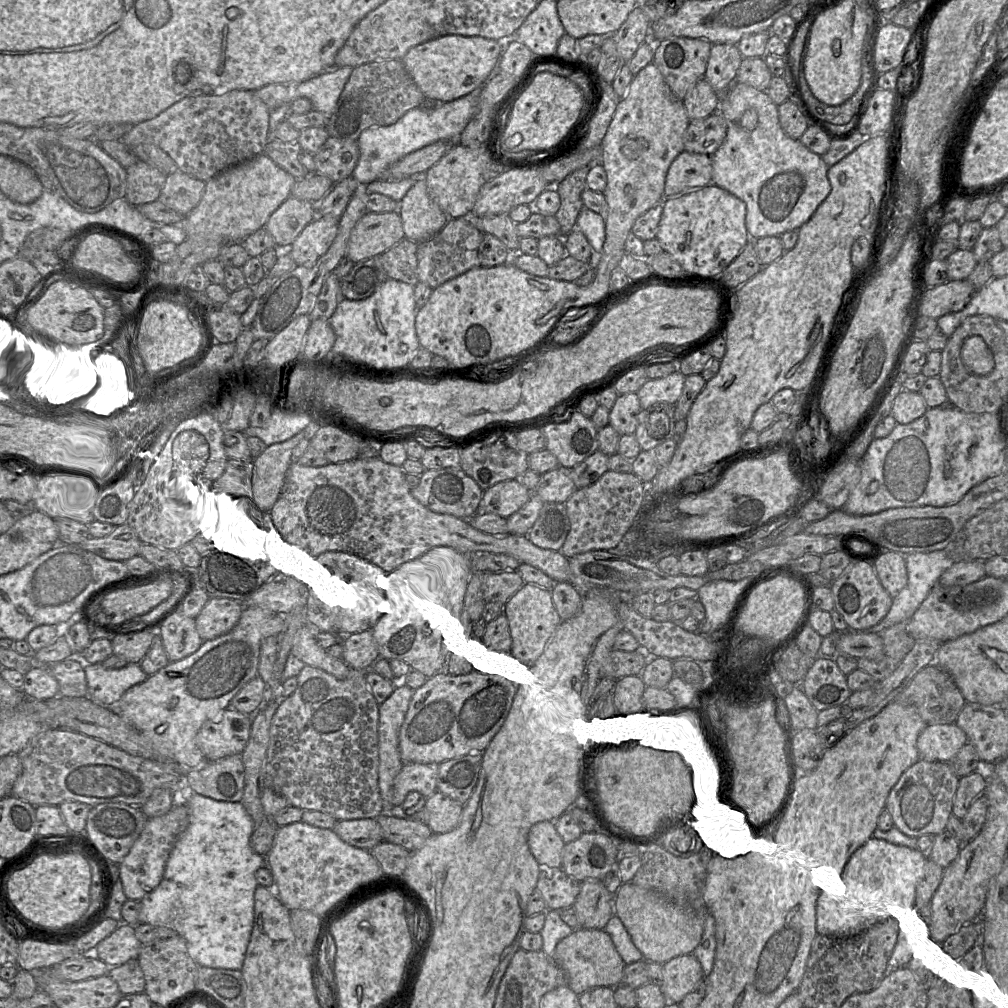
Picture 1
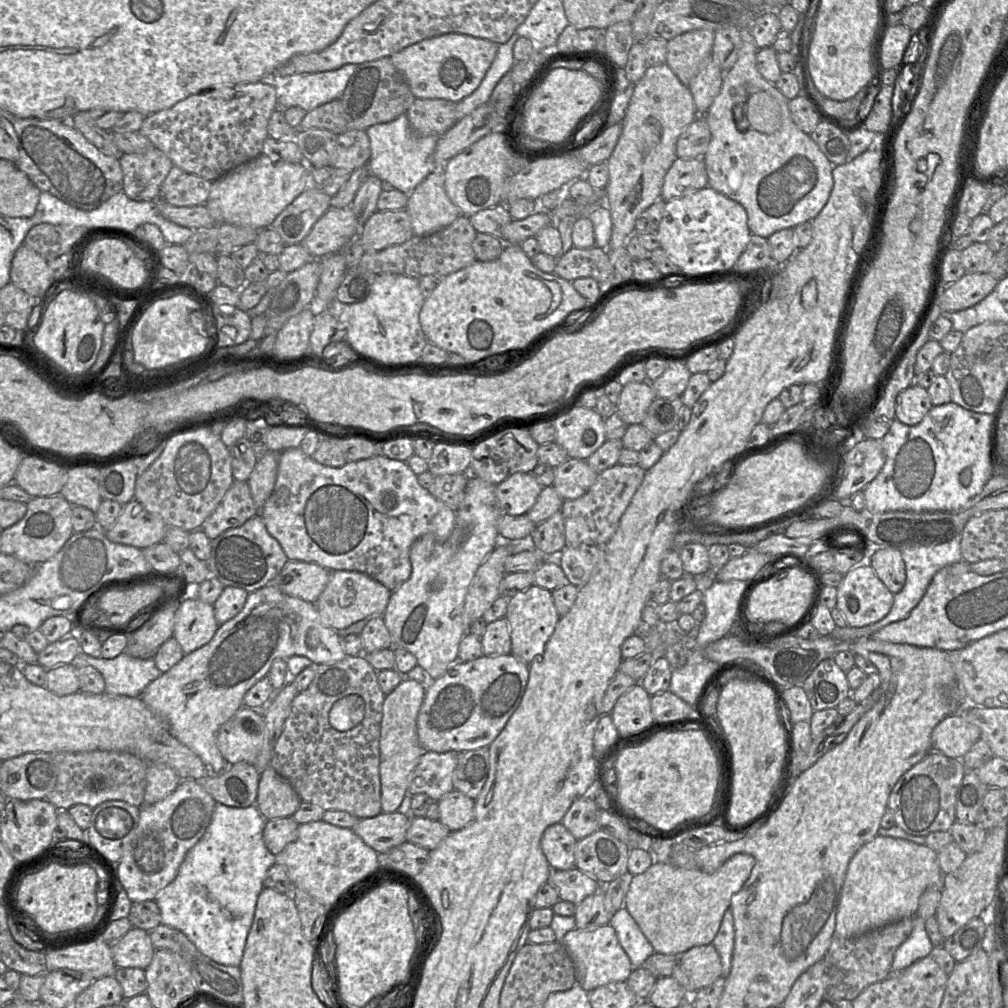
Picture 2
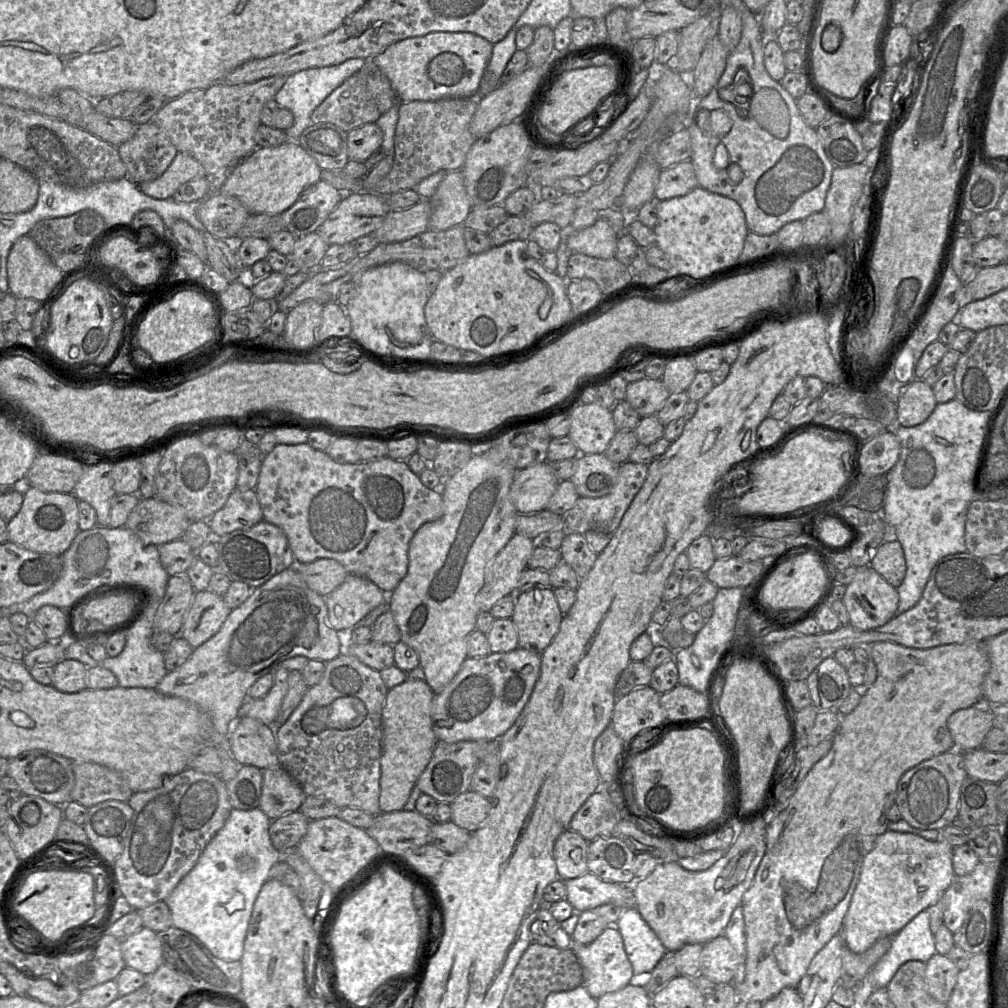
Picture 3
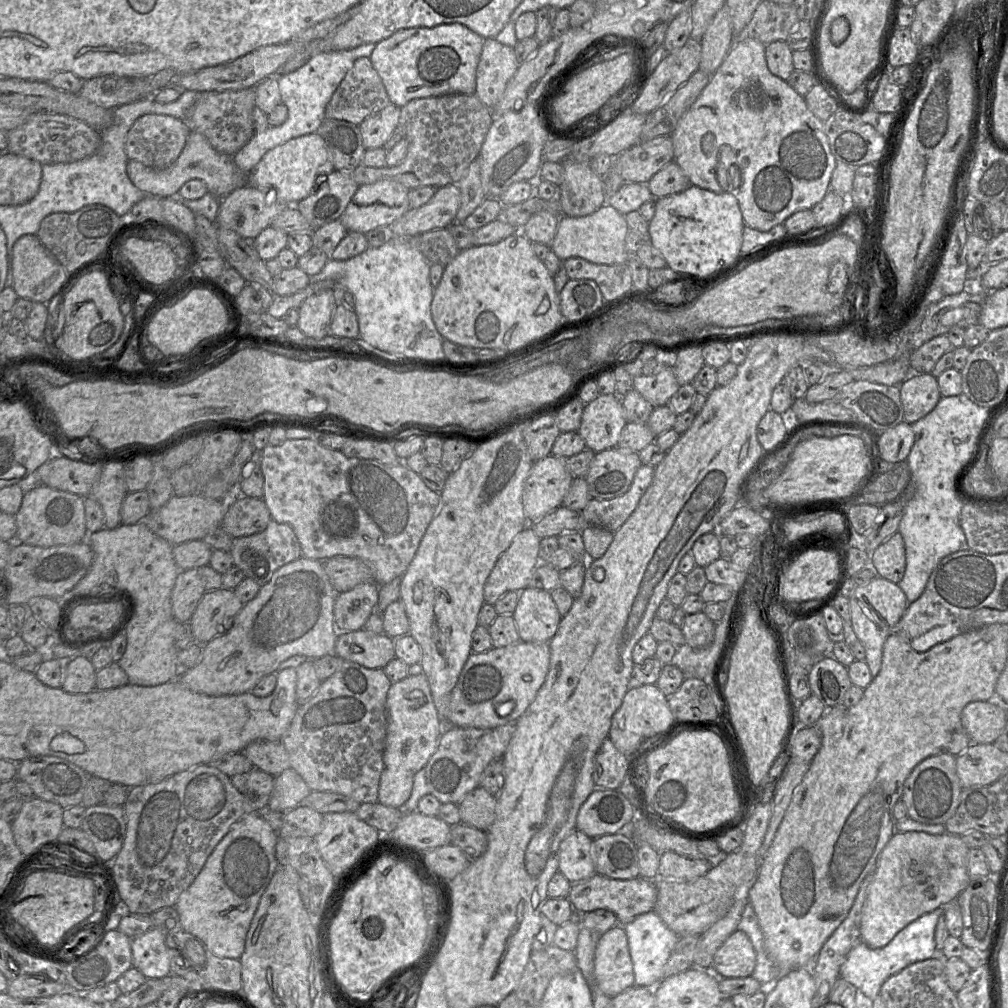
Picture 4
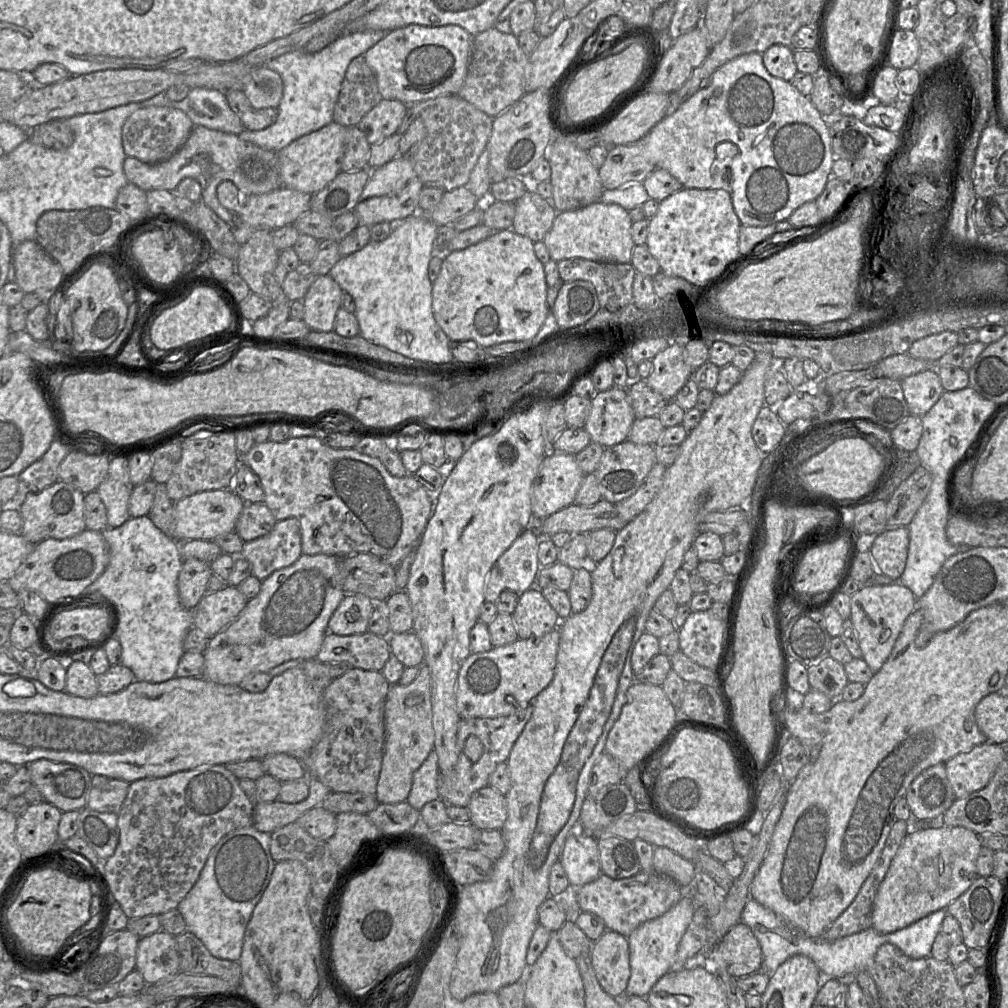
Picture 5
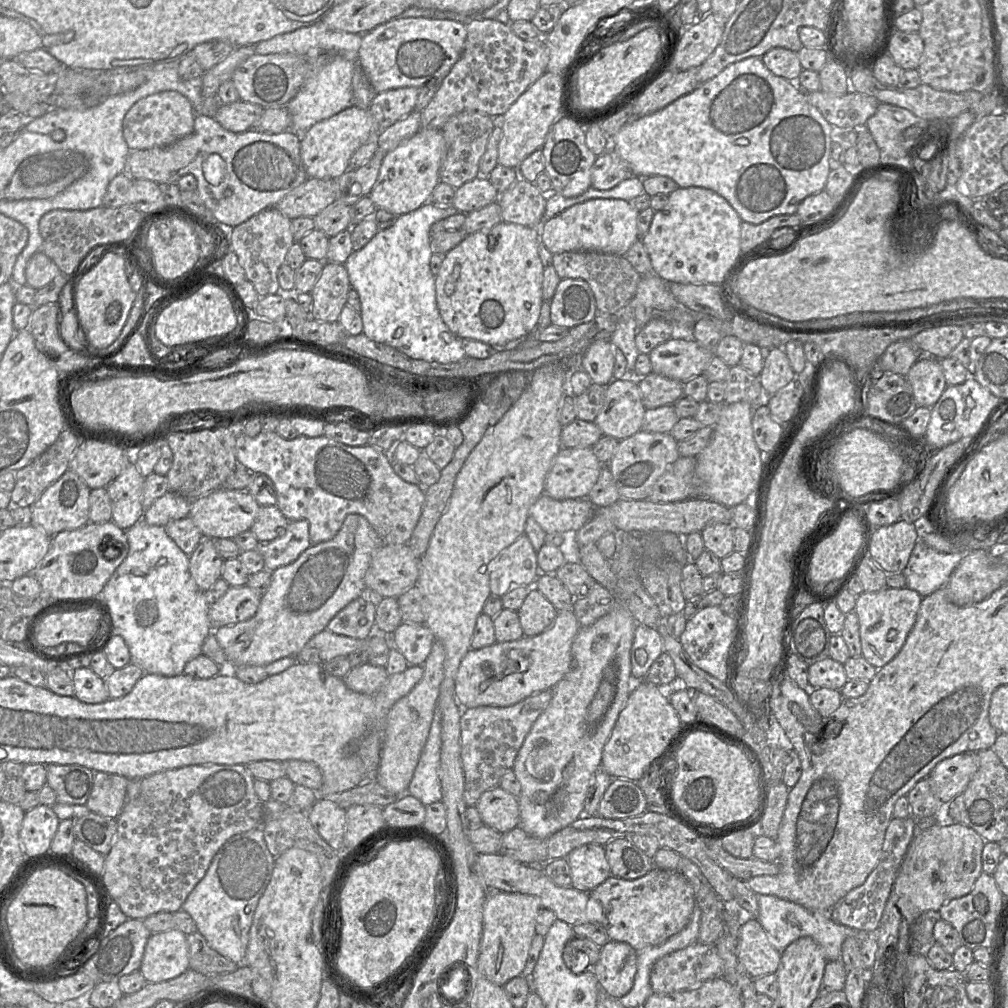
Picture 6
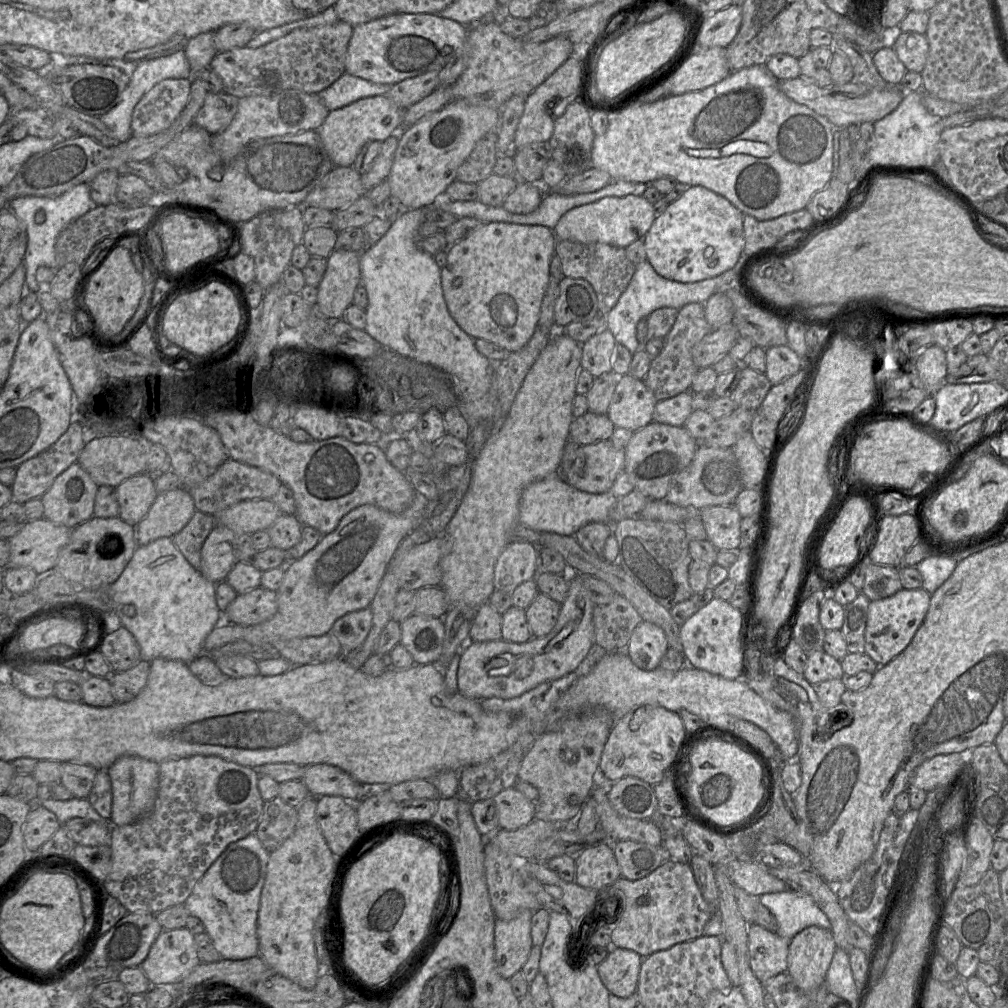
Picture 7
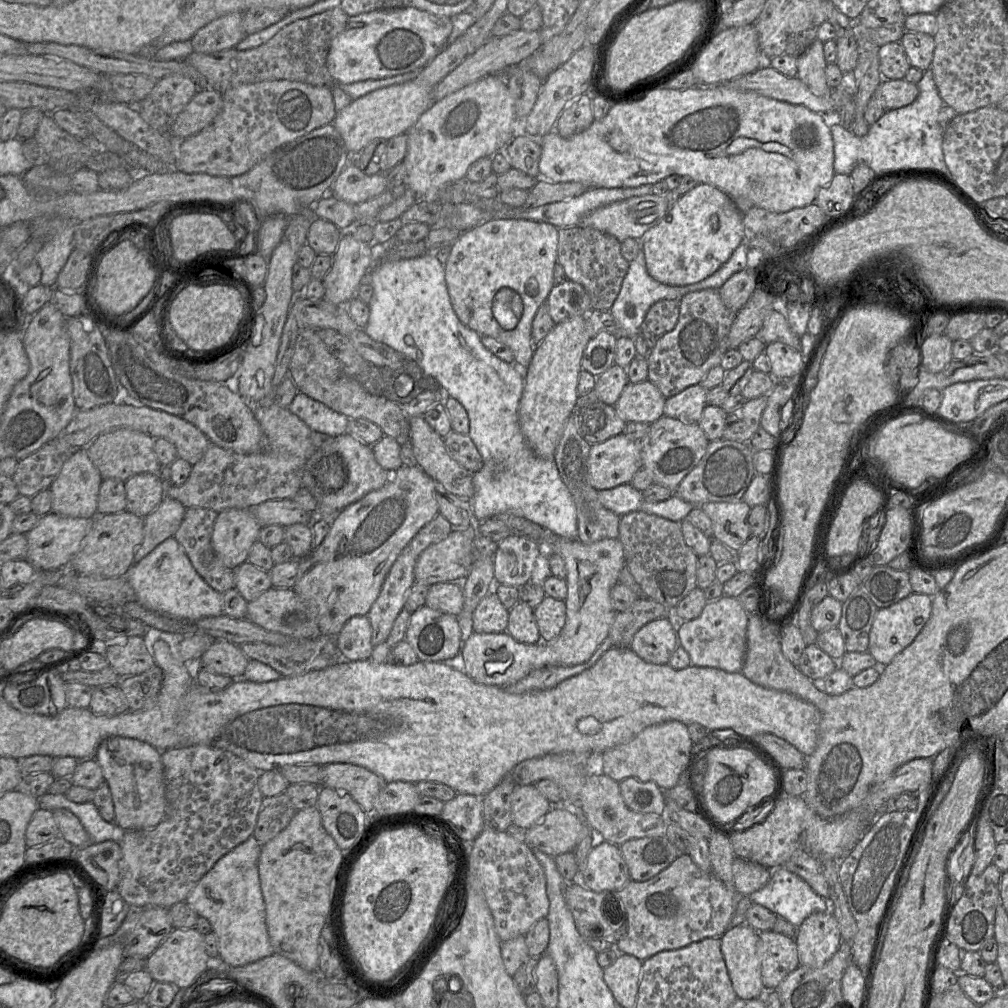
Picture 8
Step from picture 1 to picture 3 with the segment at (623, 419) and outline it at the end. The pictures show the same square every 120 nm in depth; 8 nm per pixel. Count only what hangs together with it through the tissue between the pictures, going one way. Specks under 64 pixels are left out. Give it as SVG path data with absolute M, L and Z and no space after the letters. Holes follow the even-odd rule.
M644 377L628 383L625 400L643 418L656 415L670 394L661 379Z

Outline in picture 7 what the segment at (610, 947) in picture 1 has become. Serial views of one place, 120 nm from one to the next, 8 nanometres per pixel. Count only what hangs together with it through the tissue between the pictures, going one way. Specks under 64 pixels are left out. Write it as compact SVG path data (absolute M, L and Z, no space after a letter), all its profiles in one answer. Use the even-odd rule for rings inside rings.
M612 948L606 959L597 966L601 982L610 994L628 998L637 991L642 958L635 951L624 948Z

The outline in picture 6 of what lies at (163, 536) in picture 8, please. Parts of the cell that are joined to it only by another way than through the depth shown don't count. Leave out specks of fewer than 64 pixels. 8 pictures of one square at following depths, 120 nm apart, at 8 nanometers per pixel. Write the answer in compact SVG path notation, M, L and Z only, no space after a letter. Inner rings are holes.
M169 491L156 499L143 514L143 520L152 526L165 526L169 521L189 516L192 500Z

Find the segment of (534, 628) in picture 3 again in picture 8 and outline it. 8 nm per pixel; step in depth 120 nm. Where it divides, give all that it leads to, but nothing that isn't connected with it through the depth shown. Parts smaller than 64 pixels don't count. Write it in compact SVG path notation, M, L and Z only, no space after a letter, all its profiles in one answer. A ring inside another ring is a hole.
M548 595L534 608L534 615L541 635L541 641L554 640L561 633L566 622L566 603Z

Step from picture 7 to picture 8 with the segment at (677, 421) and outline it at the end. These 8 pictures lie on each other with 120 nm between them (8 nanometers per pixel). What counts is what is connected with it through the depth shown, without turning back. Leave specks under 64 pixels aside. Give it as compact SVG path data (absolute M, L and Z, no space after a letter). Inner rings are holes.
M701 384L691 385L665 401L664 416L683 423L697 423L707 406L707 389Z

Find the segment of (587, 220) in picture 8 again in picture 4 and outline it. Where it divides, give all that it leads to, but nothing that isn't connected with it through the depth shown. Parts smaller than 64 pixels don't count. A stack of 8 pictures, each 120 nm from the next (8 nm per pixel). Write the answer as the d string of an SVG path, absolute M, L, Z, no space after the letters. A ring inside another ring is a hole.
M605 203L587 216L561 216L550 249L561 261L570 257L580 257L594 264L627 264L629 260L629 253L626 250L628 228L625 215Z

